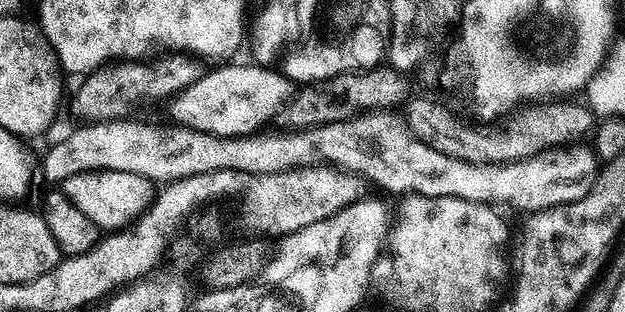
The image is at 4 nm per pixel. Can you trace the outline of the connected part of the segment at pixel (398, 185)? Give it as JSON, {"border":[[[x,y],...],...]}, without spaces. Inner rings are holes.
{"border":[[[379,110],[355,116],[353,120],[341,120],[315,128],[285,130],[286,132],[259,130],[253,136],[217,136],[173,122],[145,124],[142,120],[126,120],[127,118],[86,122],[78,126],[82,128],[68,133],[63,140],[56,141],[47,150],[46,157],[40,160],[40,172],[55,182],[67,180],[80,172],[127,172],[140,174],[155,182],[169,182],[216,170],[276,174],[293,168],[313,168],[315,164],[329,164],[355,172],[371,183],[374,181],[386,192],[464,198],[491,206],[511,204],[512,207],[524,211],[524,214],[538,212],[542,208],[554,208],[557,204],[576,202],[587,196],[598,181],[599,156],[593,147],[586,145],[585,148],[585,143],[582,142],[571,142],[561,148],[548,148],[526,160],[512,160],[509,164],[473,164],[460,158],[452,158],[448,154],[440,154],[440,150],[432,150],[432,146],[420,142],[409,133],[401,115],[394,115],[398,114],[390,110]]]}

